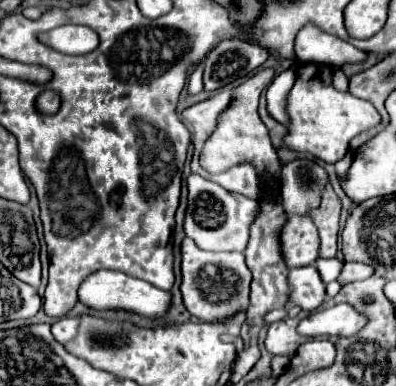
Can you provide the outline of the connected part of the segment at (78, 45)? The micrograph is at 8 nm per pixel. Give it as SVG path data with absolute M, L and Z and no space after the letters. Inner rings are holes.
M68 24L42 34L42 42L64 54L82 55L98 46L98 36L88 26Z

